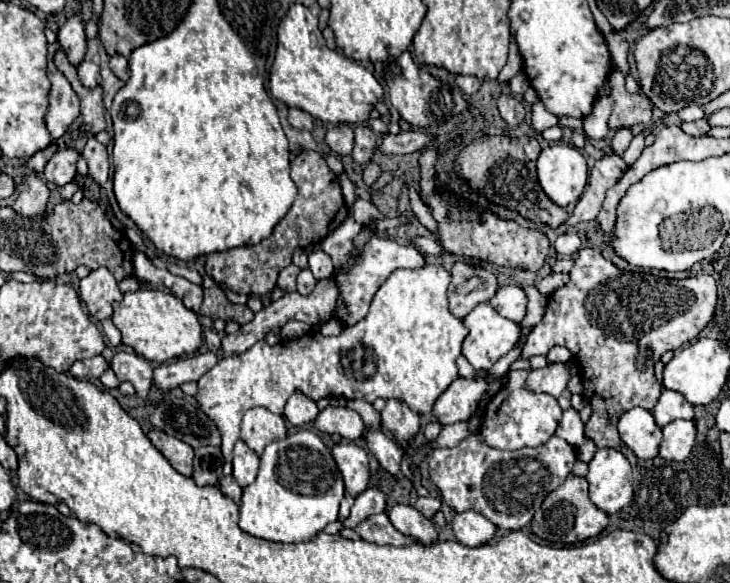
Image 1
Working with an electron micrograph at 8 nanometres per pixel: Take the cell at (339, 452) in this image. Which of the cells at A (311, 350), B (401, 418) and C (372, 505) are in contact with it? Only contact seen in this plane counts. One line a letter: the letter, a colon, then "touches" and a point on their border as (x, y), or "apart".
A: apart
B: apart
C: touches (361, 491)

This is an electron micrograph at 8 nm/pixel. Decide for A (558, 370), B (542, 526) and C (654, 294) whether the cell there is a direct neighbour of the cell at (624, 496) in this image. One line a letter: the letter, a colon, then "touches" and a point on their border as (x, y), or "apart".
A: apart
B: touches (593, 502)
C: touches (609, 448)

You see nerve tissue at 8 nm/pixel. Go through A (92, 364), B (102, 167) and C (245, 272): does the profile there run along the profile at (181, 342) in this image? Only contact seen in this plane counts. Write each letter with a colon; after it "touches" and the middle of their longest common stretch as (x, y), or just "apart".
A: apart
B: apart
C: apart

